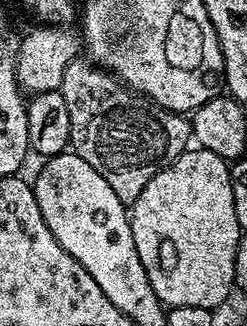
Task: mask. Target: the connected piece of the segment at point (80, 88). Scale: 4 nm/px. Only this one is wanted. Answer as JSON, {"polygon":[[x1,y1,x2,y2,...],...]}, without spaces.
{"polygon":[[99,64,95,68,67,67,59,92,70,111,71,149,82,156,86,164,98,168,98,172,106,176,106,184,110,184,126,204,136,202,138,196,142,196,142,188,189,145,190,122,183,113,174,115,174,126,164,128,150,128,142,118,128,118,126,102,116,100,108,72]]}

